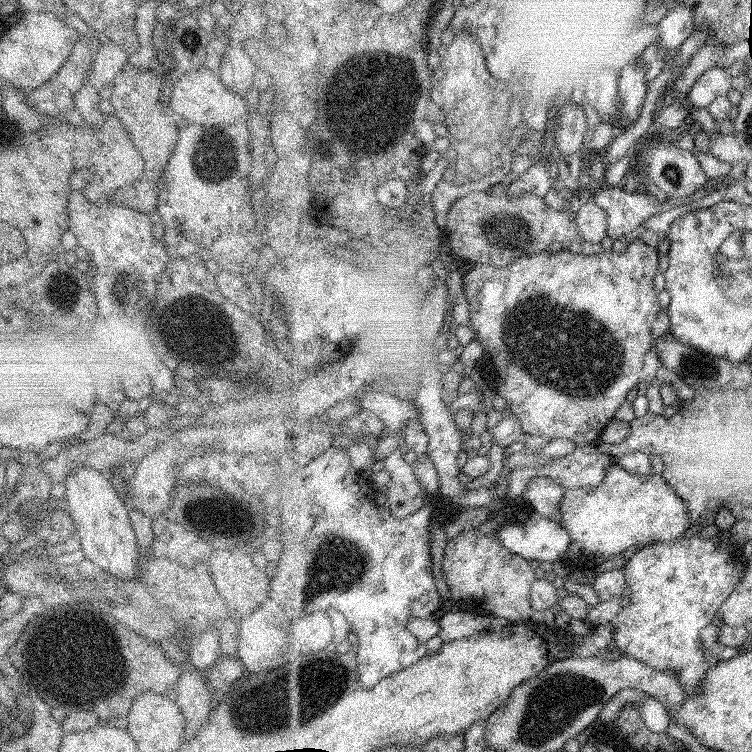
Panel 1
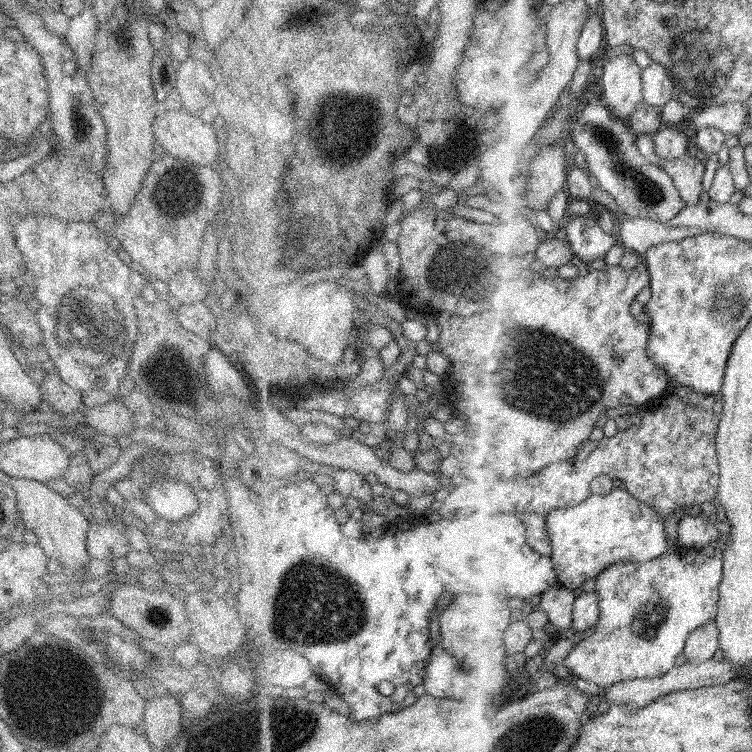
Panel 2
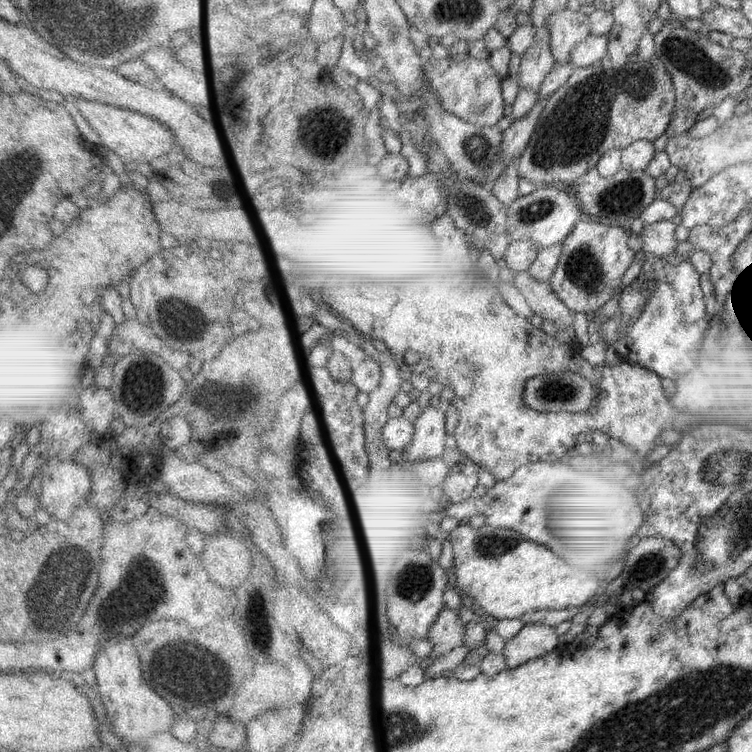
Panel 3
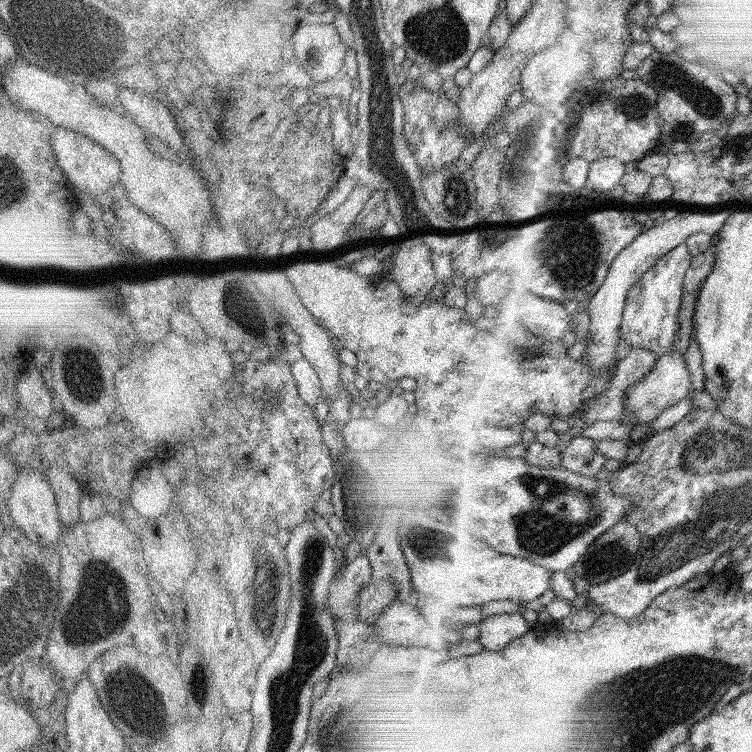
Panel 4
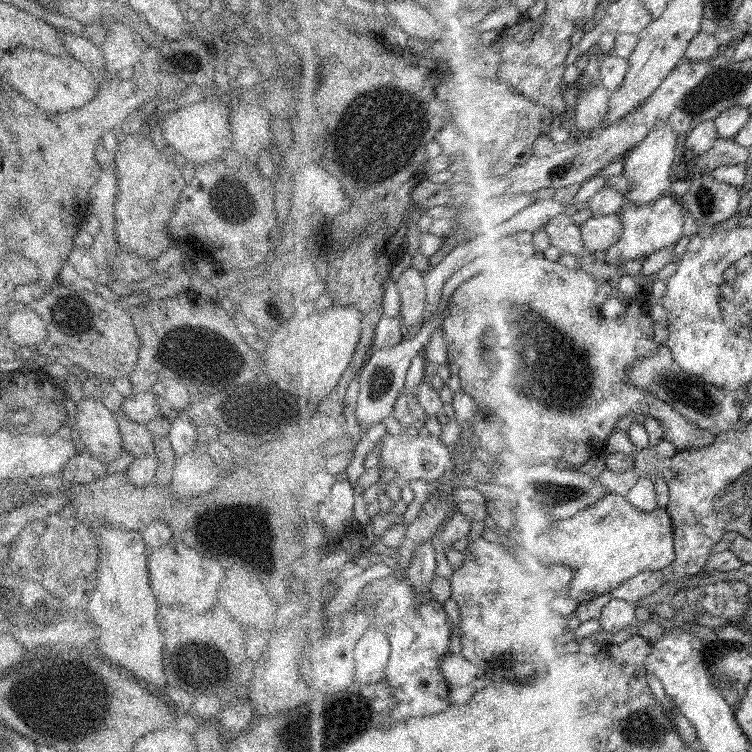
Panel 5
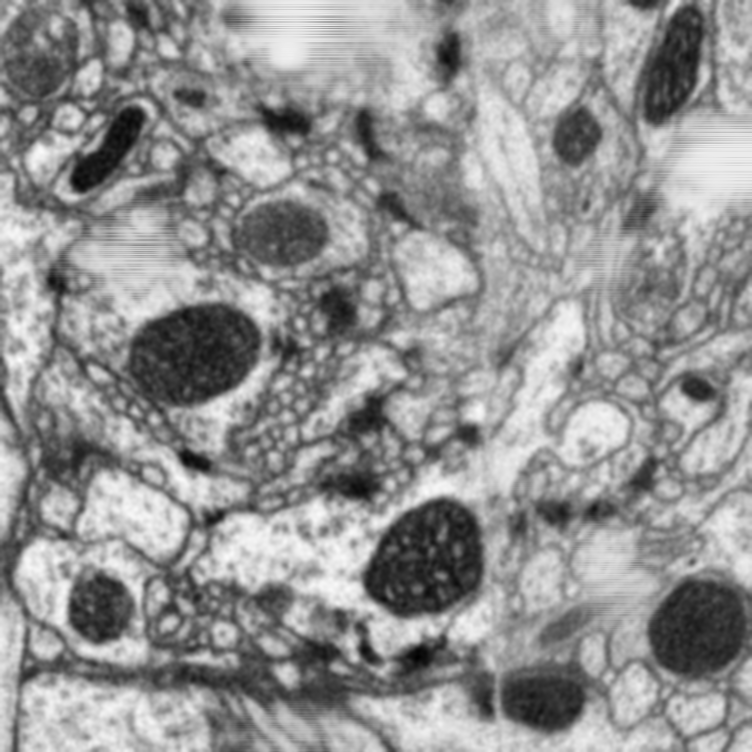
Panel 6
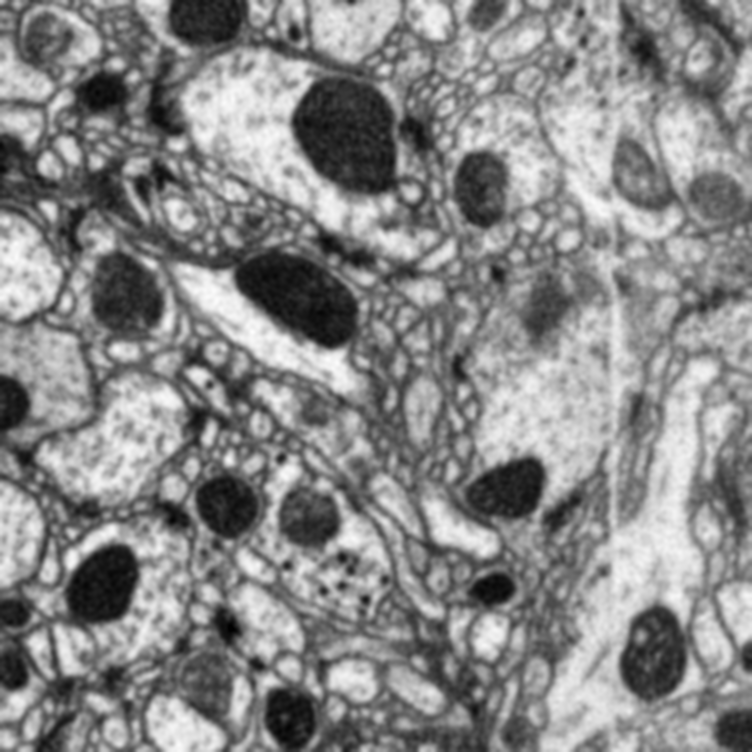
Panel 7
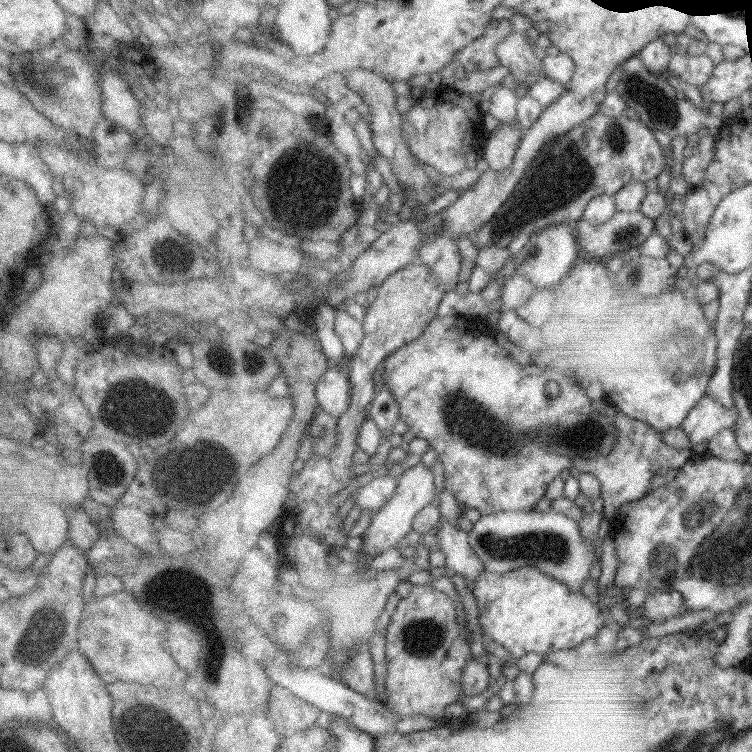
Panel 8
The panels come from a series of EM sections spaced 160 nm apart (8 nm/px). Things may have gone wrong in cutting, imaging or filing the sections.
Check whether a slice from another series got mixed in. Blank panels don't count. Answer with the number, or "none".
7

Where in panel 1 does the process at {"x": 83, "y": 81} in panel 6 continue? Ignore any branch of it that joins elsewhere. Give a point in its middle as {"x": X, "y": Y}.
{"x": 677, "y": 27}

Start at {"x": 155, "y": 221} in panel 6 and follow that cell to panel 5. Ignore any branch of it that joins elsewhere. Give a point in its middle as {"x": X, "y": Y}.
{"x": 650, "y": 227}

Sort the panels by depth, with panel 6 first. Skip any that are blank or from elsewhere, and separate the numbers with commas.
6, 2, 1, 5, 8, 3, 4

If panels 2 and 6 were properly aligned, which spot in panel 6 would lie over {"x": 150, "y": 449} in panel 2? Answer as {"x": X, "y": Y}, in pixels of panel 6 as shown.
{"x": 600, "y": 399}

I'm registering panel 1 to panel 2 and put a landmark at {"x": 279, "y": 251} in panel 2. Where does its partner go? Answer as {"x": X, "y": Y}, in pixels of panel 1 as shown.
{"x": 307, "y": 212}

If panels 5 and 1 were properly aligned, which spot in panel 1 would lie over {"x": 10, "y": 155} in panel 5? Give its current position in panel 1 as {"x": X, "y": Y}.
{"x": 3, "y": 131}

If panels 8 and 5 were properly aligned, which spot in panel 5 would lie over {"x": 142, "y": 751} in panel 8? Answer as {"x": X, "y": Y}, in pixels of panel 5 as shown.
{"x": 193, "y": 692}

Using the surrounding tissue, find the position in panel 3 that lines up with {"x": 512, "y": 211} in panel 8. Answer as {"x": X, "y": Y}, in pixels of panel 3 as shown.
{"x": 533, "y": 160}

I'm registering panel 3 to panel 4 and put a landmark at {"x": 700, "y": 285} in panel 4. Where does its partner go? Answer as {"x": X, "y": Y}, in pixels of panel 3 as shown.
{"x": 705, "y": 319}

